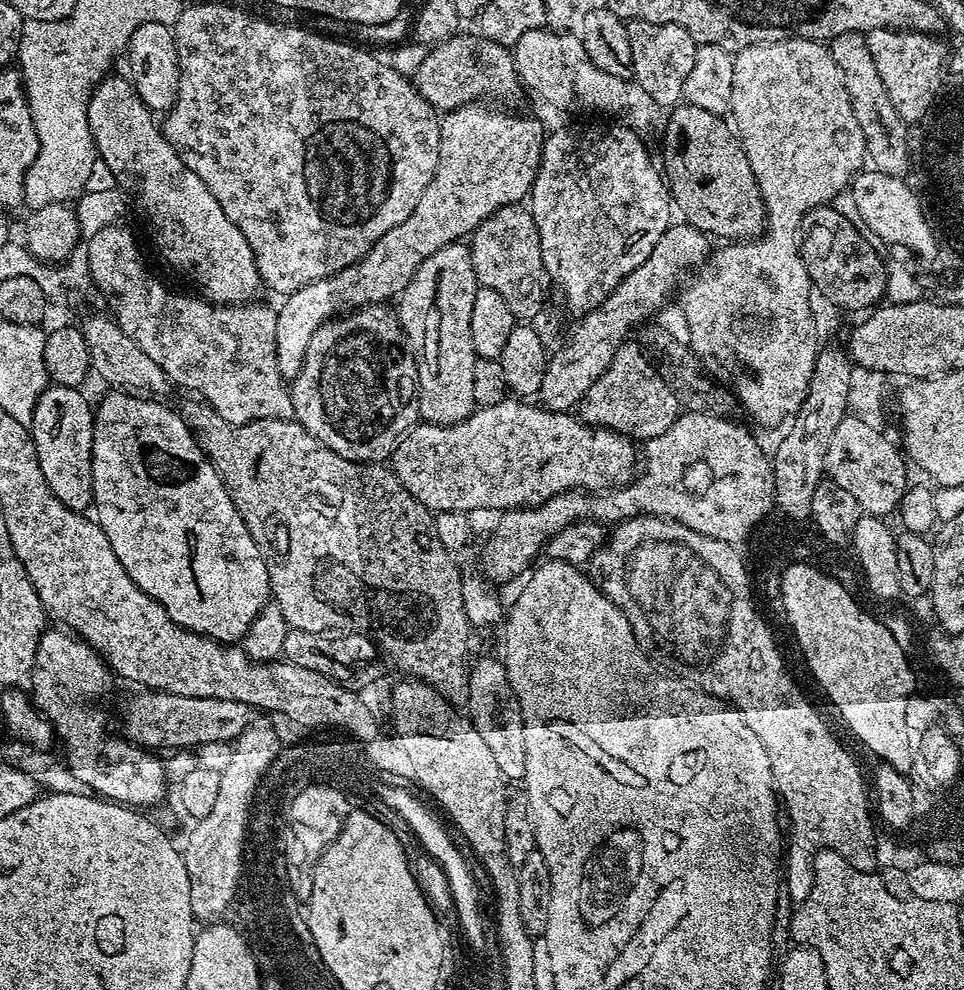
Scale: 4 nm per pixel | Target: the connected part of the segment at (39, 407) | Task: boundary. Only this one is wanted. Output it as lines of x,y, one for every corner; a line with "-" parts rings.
49,383
36,399
32,410
30,435
42,466
46,486
70,510
84,512
92,504
92,422
94,408
80,388

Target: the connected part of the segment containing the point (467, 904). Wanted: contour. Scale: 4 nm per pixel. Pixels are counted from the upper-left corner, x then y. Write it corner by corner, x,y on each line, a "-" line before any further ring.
385,782
381,783
380,786
378,800
386,803
387,806
393,807
409,823
410,830
416,835
423,851
435,859
445,872
445,876
449,880
450,894
453,896
454,906
457,908
459,923
464,926
465,924
478,923
480,920
480,896
476,893
476,880
472,877
472,872
468,869
463,854
456,849
455,842
448,837
449,829
447,827
444,829
440,825
441,817
435,811
432,813
418,797
411,796
412,792
409,789
395,788

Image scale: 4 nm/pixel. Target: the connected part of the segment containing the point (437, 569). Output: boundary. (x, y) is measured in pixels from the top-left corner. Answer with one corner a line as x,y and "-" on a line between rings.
188,398
184,408
182,407
182,415
184,421
195,432
196,440
200,443
200,448
208,457
208,461
215,466
218,475
224,479
224,485
238,514
242,514
258,550
264,555
271,599
281,608
282,616
288,623
289,629
297,628
311,632
339,630
344,634
368,636
387,659
389,656
396,663
397,670
404,672
400,674
414,680
423,680
425,684
438,690
438,694
442,694
442,698
446,698
452,704
467,705
468,669
470,667
468,635
474,632
474,628
469,623
466,609
463,606
461,571
447,553
446,547
439,541
438,534
435,533
433,513
429,512
426,506
422,506
422,502
415,500
410,494
410,490
406,490
406,486
402,486
402,482
398,482
391,467
380,462
347,460
334,454
334,450
322,446
322,442
318,442
318,438
314,438
314,434
310,434
304,429
299,420
295,418
291,420
255,420
249,424
227,424
209,404
205,404
199,398

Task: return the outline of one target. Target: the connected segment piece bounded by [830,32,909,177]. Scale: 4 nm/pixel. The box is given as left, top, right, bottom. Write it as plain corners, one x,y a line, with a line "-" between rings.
862,32
838,34
830,41
830,51
834,62
838,62
838,70
842,70
854,118
858,118
858,124
862,126
868,150
867,159
871,167
882,174
903,177
908,171
906,130
909,125
898,114
898,110
894,110
890,94
886,94
886,86
882,82
882,77
878,75
878,66
874,66
874,54
869,37

